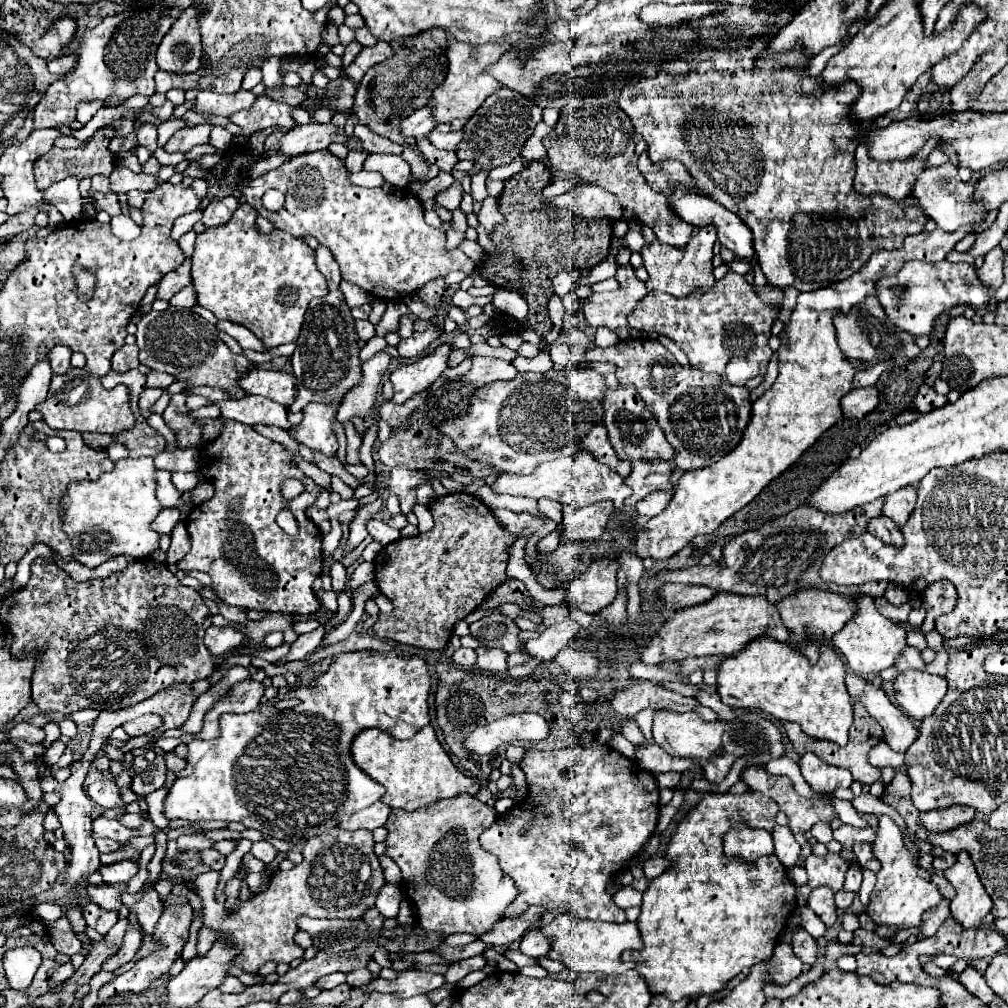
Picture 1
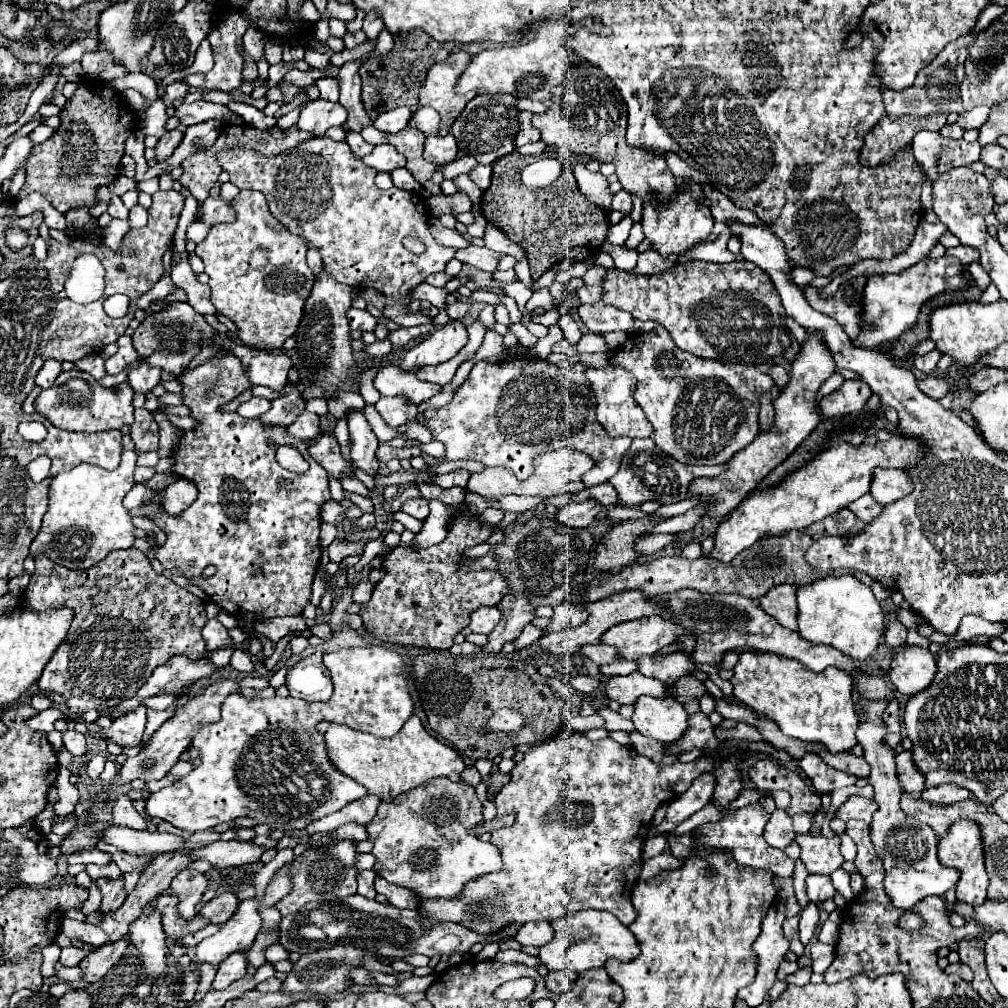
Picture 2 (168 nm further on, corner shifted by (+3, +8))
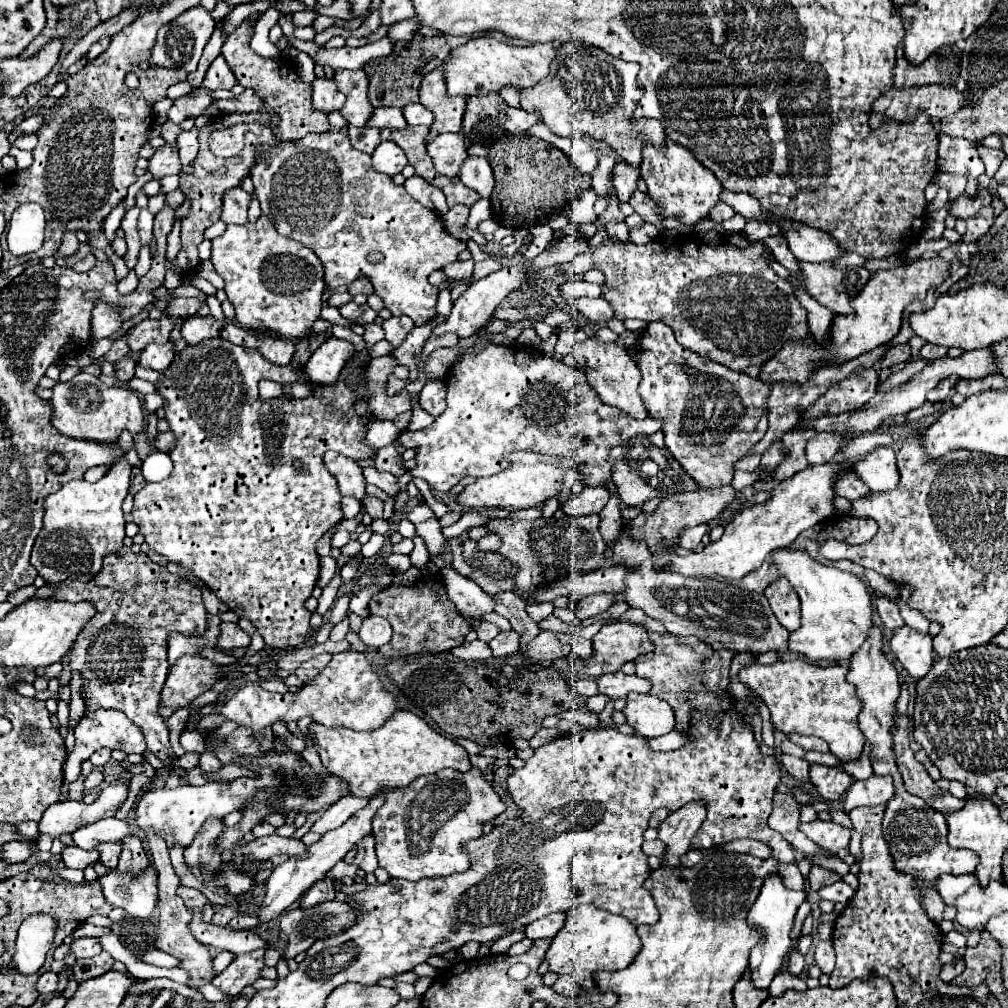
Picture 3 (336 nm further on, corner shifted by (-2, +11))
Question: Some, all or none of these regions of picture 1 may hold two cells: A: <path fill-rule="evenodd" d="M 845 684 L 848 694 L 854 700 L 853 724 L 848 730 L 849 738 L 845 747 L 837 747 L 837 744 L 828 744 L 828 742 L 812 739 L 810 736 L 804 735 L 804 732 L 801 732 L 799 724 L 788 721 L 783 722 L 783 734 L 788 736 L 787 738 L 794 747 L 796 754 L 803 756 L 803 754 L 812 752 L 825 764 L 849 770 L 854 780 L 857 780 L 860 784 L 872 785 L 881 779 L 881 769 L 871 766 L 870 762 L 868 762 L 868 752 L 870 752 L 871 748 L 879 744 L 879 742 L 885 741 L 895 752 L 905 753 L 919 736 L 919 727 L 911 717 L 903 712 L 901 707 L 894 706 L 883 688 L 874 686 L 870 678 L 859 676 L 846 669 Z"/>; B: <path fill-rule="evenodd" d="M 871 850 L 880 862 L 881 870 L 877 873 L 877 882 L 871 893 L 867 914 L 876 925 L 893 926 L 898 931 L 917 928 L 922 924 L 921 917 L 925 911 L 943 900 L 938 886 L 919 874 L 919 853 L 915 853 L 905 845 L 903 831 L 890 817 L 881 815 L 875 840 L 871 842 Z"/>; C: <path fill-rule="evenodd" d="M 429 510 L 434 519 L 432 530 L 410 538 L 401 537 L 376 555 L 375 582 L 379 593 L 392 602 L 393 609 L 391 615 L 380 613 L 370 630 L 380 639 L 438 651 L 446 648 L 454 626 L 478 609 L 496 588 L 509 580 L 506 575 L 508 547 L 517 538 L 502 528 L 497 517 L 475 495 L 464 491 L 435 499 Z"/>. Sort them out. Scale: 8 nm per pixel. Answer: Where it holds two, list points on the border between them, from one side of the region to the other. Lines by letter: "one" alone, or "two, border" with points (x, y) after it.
A: two, border (854, 701), (858, 700), (879, 725), (882, 730), (883, 740)
B: one
C: one

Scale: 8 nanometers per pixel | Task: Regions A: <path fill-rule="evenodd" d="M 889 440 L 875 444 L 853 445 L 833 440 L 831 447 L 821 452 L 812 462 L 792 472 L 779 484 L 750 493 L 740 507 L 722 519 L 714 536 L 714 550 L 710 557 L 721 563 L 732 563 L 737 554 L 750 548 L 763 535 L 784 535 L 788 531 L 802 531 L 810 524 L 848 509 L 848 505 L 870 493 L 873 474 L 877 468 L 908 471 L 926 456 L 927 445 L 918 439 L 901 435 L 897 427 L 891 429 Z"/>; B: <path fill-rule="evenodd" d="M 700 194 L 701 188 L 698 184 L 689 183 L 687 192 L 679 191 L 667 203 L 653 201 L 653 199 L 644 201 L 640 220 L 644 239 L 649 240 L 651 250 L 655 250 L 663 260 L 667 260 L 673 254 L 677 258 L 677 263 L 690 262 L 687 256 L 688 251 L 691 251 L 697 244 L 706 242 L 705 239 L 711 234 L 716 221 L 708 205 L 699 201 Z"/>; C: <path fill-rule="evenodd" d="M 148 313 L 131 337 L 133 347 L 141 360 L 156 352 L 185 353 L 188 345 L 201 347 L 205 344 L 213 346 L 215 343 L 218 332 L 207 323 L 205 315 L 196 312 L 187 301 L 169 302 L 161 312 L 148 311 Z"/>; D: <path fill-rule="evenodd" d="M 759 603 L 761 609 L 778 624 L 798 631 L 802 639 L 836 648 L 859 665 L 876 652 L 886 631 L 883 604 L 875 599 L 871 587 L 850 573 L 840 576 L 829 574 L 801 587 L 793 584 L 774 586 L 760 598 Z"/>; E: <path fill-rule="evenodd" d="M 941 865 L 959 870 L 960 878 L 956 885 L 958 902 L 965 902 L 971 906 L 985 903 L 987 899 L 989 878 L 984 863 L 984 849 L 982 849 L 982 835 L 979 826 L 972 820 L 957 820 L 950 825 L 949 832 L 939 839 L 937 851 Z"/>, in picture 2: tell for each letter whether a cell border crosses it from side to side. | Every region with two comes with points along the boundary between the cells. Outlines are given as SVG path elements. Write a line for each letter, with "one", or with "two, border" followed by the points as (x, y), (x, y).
A: one
B: one
C: one
D: two, border (798, 587), (795, 593), (798, 630)
E: one

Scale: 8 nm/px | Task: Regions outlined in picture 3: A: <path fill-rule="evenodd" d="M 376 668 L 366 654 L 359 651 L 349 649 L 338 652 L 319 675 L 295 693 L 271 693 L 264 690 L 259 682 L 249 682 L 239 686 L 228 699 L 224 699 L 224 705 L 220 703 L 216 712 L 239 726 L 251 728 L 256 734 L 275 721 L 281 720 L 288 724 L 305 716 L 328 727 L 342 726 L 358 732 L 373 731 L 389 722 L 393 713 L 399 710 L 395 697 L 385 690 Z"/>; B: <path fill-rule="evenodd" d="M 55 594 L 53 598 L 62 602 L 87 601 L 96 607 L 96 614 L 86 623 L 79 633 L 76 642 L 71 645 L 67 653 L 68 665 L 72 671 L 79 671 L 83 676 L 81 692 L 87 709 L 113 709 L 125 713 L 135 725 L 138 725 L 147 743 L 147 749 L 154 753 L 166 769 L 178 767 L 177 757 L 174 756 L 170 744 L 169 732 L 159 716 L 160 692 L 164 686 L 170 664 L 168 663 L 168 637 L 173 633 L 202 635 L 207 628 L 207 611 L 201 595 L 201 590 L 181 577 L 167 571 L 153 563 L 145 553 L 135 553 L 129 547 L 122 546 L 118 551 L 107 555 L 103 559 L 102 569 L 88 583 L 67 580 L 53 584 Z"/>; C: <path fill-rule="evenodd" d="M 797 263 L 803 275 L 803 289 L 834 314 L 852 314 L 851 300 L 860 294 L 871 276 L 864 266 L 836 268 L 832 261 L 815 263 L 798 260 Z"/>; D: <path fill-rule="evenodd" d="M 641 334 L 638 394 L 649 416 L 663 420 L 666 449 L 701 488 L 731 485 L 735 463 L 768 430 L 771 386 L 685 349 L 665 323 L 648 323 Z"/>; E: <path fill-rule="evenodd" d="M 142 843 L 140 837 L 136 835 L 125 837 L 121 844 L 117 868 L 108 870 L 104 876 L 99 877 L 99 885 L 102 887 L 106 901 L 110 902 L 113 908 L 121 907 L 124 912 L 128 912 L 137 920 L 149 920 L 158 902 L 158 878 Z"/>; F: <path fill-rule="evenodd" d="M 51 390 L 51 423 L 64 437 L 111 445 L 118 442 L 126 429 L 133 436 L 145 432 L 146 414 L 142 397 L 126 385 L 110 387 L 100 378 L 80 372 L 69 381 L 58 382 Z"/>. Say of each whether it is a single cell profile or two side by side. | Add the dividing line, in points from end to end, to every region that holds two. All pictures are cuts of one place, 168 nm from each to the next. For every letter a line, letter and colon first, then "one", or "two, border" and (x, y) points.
A: one
B: one
C: one
D: one
E: two, border (150, 866), (148, 865), (137, 873), (116, 870)
F: one

